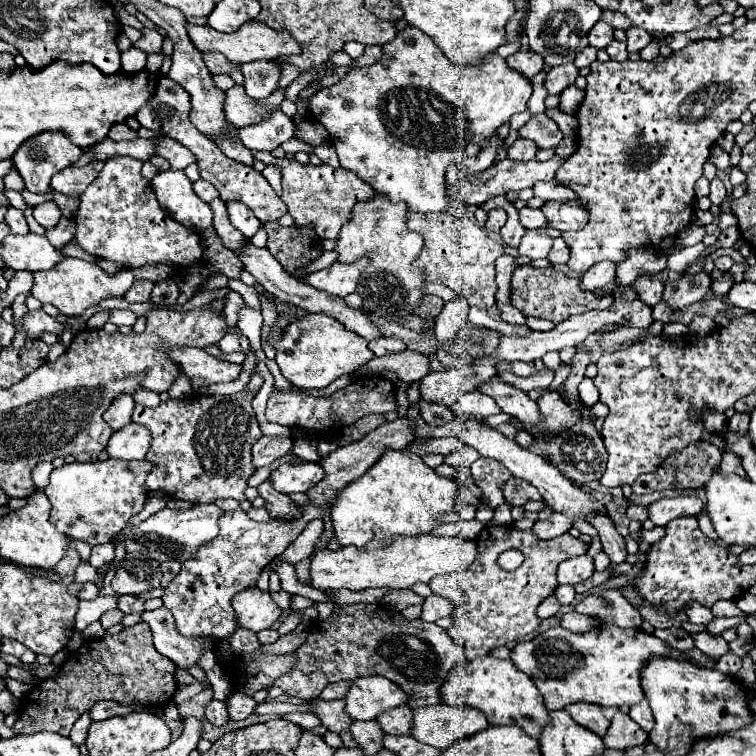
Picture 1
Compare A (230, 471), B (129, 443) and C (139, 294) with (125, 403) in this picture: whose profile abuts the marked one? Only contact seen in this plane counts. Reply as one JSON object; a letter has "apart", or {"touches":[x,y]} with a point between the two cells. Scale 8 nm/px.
{"A":{"touches":[132,413]},"B":{"touches":[124,428]},"C":"apart"}

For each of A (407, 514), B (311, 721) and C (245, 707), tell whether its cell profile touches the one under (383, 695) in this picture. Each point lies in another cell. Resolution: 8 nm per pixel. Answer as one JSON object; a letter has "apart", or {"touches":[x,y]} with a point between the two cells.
{"A":"apart","B":"apart","C":"apart"}

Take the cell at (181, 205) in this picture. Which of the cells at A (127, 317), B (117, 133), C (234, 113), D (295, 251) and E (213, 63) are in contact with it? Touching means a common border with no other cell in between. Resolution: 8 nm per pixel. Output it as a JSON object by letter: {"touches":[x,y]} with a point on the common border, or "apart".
{"A":"apart","B":"apart","C":"apart","D":"apart","E":"apart"}

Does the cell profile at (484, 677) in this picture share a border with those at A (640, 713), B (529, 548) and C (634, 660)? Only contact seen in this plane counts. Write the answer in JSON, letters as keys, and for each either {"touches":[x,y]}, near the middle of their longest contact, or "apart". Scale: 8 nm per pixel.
{"A":"apart","B":{"touches":[479,657]},"C":{"touches":[531,680]}}

